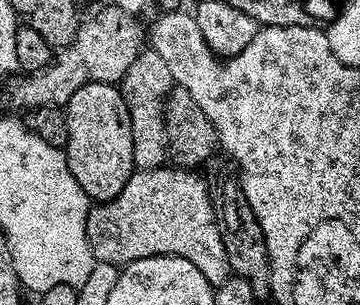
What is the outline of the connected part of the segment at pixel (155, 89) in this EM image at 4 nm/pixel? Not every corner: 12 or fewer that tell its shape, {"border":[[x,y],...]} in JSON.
{"border":[[152,47],[119,83],[138,170],[166,162],[164,101],[174,87]]}

